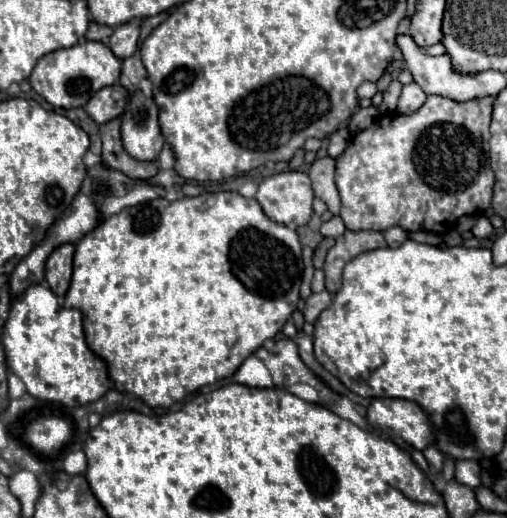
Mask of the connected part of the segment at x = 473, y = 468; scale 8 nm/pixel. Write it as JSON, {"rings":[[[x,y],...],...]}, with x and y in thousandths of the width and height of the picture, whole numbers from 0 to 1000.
{"rings":[[[903,886],[899,890],[899,929],[923,940],[943,940],[947,936],[947,898],[943,890],[931,886]]]}

